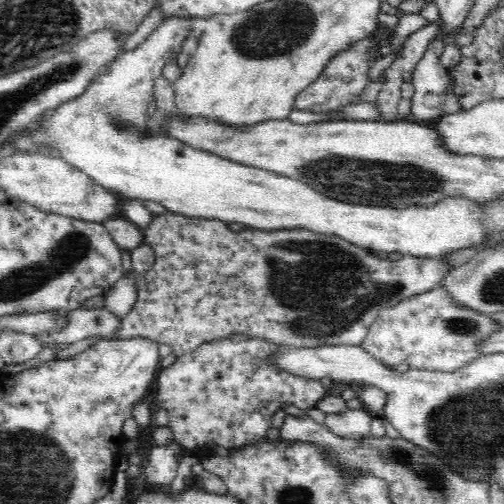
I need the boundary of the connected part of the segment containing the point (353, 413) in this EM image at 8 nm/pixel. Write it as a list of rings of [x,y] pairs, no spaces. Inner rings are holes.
[[[365,408],[344,410],[337,413],[328,413],[325,425],[338,436],[344,439],[359,439],[360,436],[371,434],[371,424],[376,414]]]

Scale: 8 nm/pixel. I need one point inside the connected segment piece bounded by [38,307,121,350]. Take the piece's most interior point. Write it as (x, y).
(87, 324)

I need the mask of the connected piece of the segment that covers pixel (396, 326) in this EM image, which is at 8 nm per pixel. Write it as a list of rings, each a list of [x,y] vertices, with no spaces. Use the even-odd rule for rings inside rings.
[[[445,287],[414,295],[391,307],[383,308],[367,330],[361,347],[381,364],[393,368],[399,364],[410,369],[452,372],[483,357],[483,342],[502,328],[491,313],[469,310],[454,302]]]

